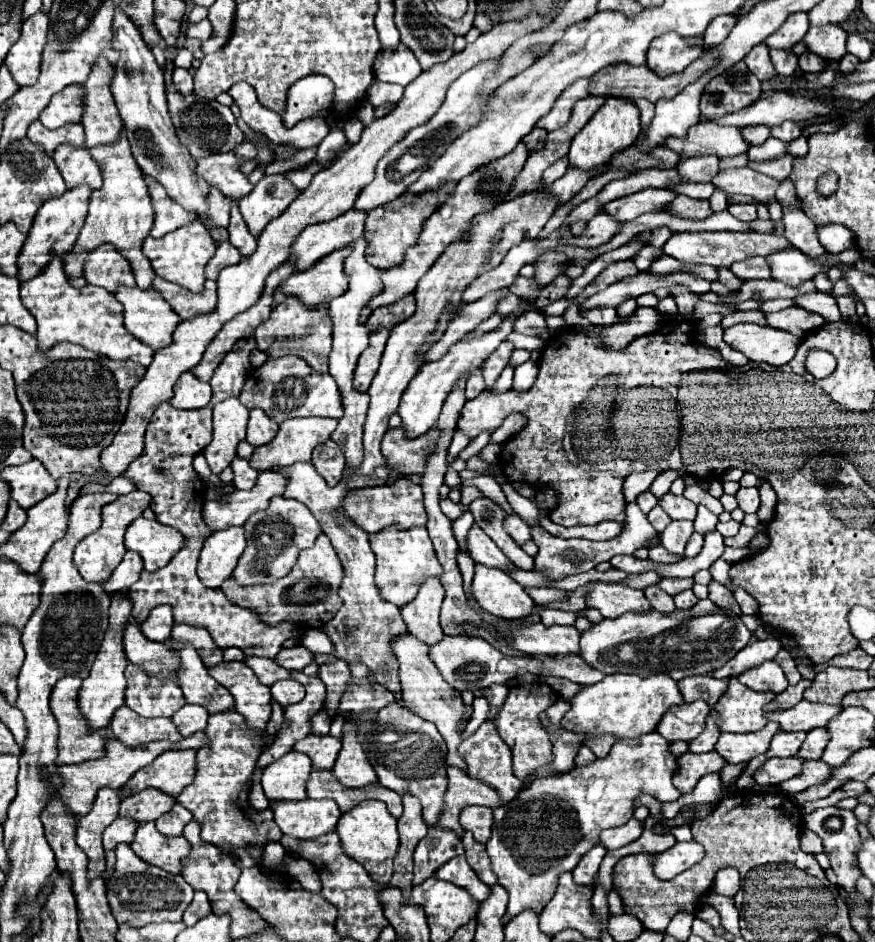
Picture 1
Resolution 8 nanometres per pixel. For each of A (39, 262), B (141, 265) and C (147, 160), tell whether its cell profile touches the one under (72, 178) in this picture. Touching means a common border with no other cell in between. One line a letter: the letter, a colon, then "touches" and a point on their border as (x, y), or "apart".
A: touches (81, 183)
B: touches (99, 168)
C: apart

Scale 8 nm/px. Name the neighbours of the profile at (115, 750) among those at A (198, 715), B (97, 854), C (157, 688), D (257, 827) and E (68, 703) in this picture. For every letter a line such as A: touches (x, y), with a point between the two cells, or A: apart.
A: touches (193, 733)
B: touches (95, 798)
C: apart
D: touches (207, 743)
E: touches (89, 759)

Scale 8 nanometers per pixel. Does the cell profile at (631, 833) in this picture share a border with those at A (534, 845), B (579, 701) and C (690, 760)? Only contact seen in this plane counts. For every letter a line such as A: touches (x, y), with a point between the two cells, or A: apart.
A: touches (611, 827)
B: apart
C: apart

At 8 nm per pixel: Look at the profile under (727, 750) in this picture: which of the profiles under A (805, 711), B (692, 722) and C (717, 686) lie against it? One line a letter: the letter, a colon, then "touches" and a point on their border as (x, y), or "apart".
A: touches (776, 722)
B: apart
C: apart

